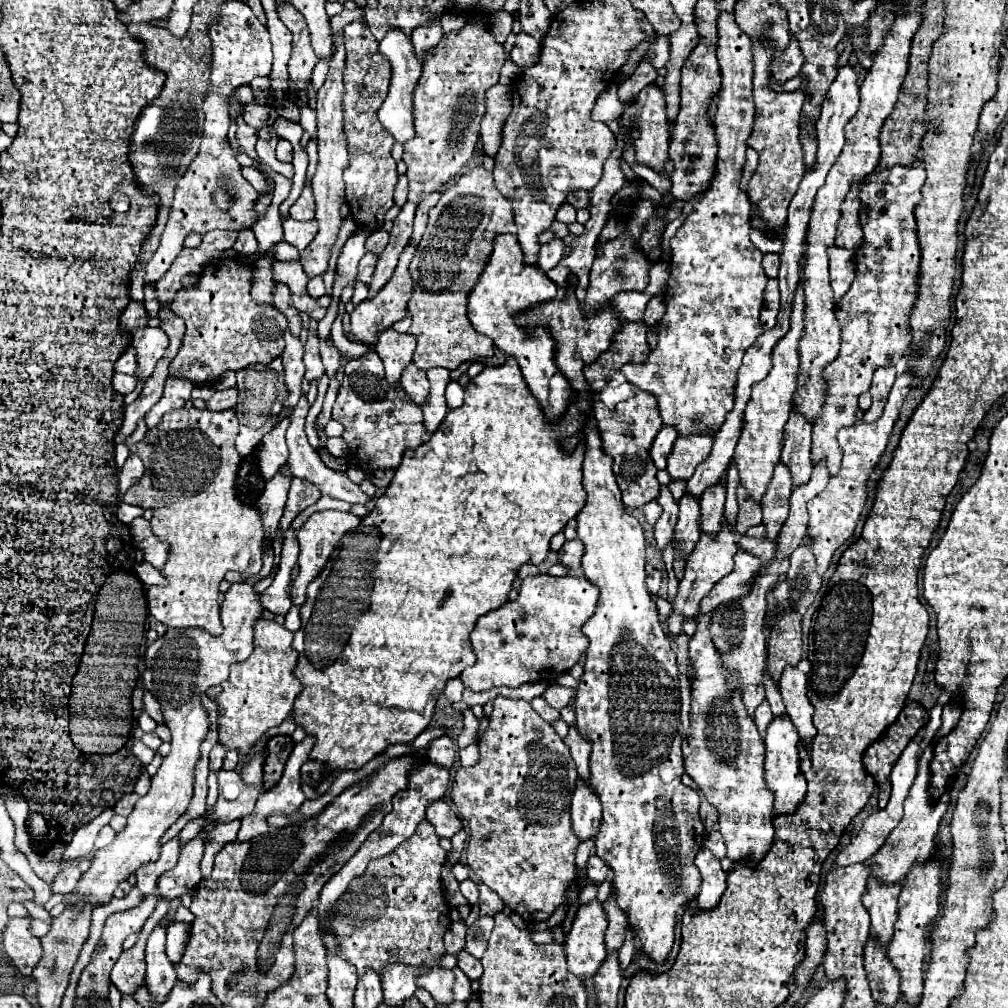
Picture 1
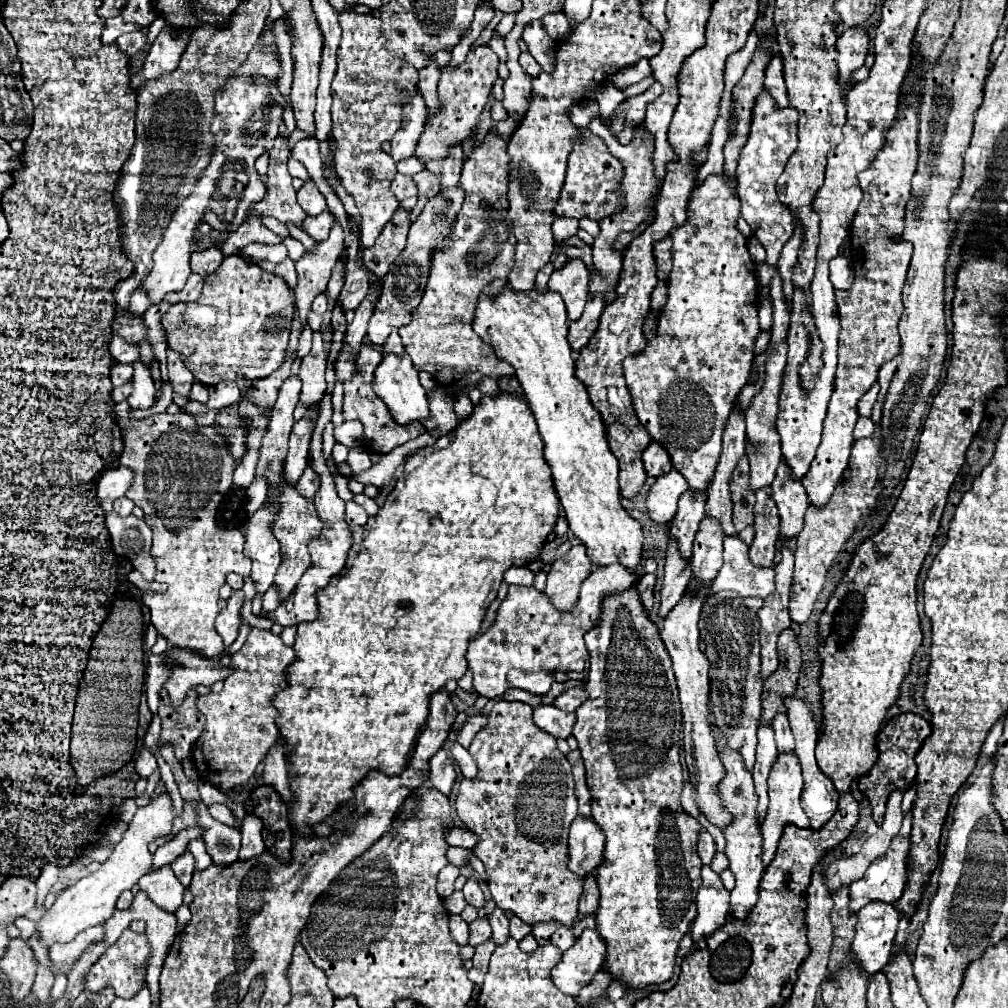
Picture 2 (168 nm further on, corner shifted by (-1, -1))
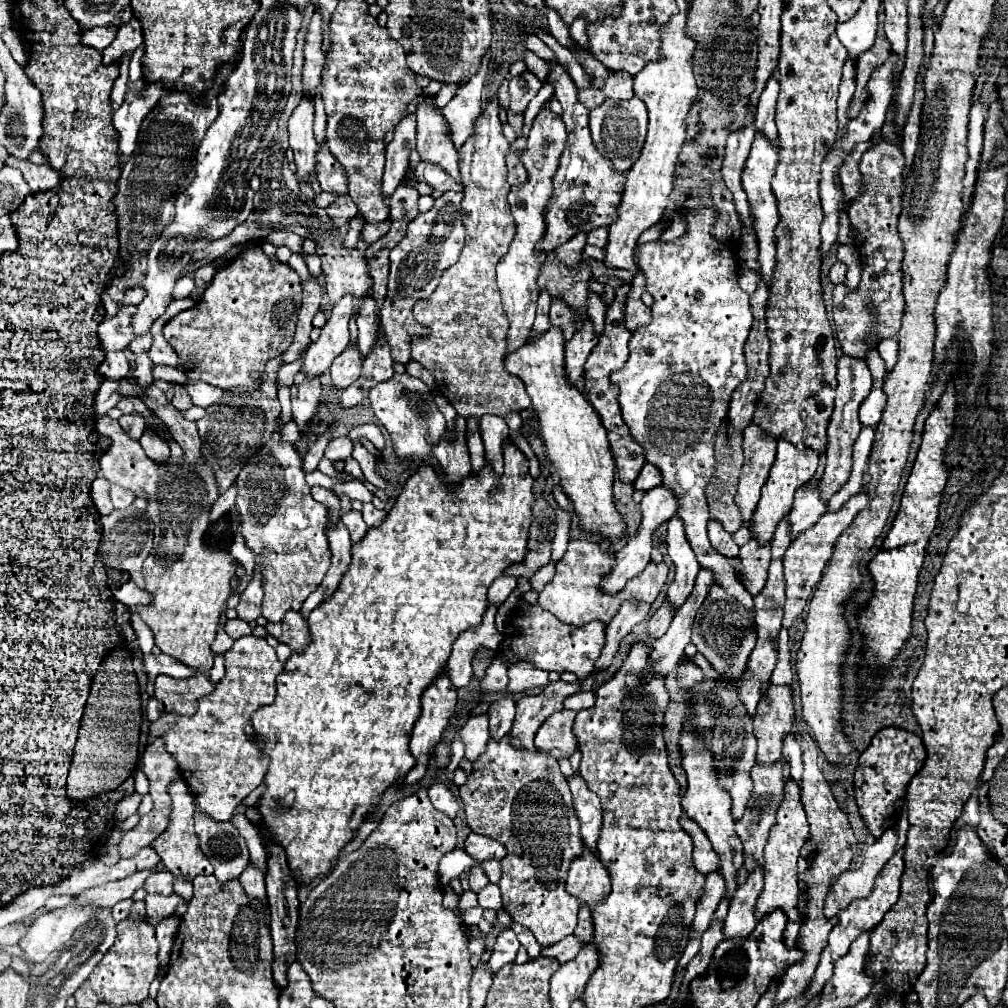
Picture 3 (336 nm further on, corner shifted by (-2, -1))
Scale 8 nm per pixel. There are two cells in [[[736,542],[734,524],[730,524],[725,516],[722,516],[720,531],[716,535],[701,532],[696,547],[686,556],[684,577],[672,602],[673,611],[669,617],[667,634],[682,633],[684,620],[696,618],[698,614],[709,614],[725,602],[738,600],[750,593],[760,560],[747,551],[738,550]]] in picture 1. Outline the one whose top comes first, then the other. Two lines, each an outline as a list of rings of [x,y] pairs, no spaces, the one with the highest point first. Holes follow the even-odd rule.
[[[722,516],[720,531],[717,532],[716,535],[701,532],[696,547],[693,548],[689,556],[686,556],[684,577],[679,583],[677,596],[675,596],[672,602],[673,611],[671,612],[671,617],[669,617],[667,634],[682,633],[682,623],[684,623],[684,620],[698,616],[701,599],[705,598],[705,595],[711,591],[715,583],[718,583],[720,579],[723,579],[723,577],[733,571],[734,557],[738,551],[736,542],[734,524],[730,524],[725,516]]]
[[[738,550],[734,557],[733,571],[715,583],[705,598],[701,599],[698,614],[709,614],[725,602],[748,595],[759,566],[760,560],[754,558],[754,555]]]

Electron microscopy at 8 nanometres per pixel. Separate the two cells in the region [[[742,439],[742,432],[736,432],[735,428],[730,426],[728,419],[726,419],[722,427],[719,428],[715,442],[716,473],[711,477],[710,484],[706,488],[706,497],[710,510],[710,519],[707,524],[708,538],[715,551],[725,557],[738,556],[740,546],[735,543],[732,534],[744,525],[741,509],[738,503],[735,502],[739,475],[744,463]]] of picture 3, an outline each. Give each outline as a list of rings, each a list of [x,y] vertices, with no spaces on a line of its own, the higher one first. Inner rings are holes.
[[[728,419],[723,422],[719,428],[718,436],[715,442],[715,467],[716,473],[711,477],[710,484],[706,488],[706,497],[710,510],[710,517],[719,519],[723,528],[727,532],[734,534],[744,525],[742,512],[735,502],[737,494],[739,475],[744,463],[744,453],[742,447],[742,432],[736,432],[735,428],[730,426]]]
[[[710,517],[708,524],[708,538],[716,552],[723,554],[725,557],[738,556],[740,546],[733,540],[732,534],[723,528],[719,519]]]

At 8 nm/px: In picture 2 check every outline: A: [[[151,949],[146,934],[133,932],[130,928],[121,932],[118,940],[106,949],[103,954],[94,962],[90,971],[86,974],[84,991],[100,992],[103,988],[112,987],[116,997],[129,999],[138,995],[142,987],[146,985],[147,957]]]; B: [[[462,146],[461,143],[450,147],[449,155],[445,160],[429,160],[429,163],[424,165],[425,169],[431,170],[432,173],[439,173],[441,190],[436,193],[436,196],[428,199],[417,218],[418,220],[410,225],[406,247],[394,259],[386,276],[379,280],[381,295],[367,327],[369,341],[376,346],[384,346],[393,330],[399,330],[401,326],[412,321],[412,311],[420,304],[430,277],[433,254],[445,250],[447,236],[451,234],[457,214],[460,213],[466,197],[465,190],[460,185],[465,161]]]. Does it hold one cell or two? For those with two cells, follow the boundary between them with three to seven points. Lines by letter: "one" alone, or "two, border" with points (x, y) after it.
A: one
B: one

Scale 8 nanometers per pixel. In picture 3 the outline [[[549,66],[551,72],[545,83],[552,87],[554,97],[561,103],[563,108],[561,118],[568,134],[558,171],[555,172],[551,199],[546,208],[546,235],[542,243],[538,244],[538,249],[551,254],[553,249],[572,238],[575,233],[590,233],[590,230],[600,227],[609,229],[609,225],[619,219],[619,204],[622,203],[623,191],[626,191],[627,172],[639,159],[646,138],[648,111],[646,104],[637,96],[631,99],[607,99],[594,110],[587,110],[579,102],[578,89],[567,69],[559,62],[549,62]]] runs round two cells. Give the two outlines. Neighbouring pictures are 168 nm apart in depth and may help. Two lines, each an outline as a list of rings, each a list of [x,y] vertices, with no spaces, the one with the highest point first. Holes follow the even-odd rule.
[[[549,62],[551,72],[545,83],[554,91],[554,97],[562,106],[563,123],[567,131],[567,142],[555,172],[554,188],[546,208],[546,235],[538,249],[551,254],[552,250],[569,240],[575,233],[586,232],[594,228],[607,228],[619,219],[619,204],[623,191],[626,191],[627,172],[620,171],[599,152],[589,129],[589,113],[579,102],[578,89],[567,69],[559,62]]]
[[[633,96],[631,99],[607,99],[589,113],[589,129],[591,137],[603,156],[620,171],[631,168],[639,159],[648,129],[648,111],[643,100]]]

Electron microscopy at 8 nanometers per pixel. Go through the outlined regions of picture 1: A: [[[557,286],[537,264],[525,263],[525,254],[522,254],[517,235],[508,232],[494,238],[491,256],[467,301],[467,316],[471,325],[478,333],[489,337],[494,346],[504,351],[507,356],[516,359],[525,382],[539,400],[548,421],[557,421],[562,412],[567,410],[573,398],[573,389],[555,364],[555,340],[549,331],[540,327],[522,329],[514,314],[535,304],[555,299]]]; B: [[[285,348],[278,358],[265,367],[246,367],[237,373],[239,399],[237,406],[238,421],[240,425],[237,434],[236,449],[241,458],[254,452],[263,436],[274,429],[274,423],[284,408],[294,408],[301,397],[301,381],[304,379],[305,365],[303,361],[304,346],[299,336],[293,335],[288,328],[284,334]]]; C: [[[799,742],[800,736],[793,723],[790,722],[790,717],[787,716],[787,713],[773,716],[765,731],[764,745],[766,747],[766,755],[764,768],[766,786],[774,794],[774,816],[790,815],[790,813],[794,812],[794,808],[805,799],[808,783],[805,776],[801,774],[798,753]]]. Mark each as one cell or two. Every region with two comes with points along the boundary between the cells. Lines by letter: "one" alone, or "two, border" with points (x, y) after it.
A: one
B: two, border (280, 355), (282, 377), (287, 391), (283, 403), (284, 407)
C: one

